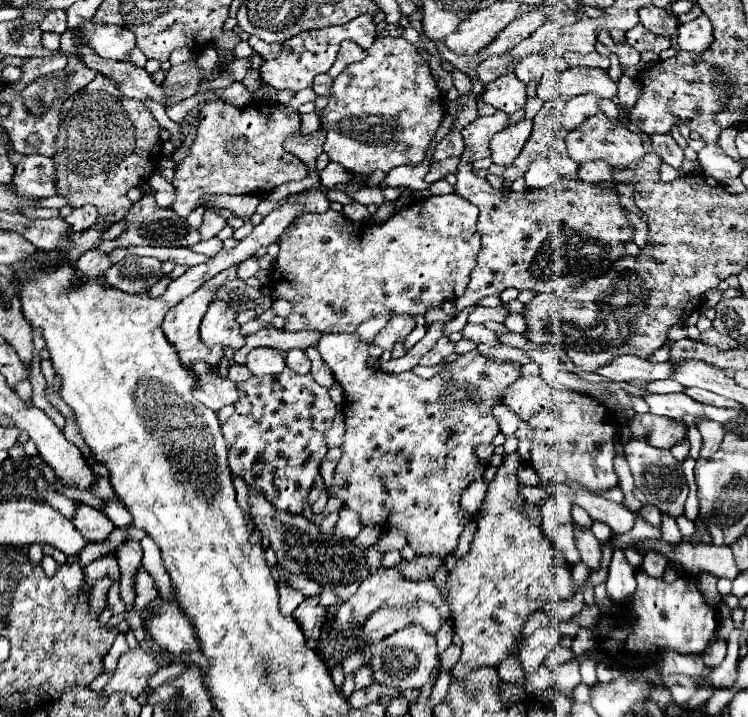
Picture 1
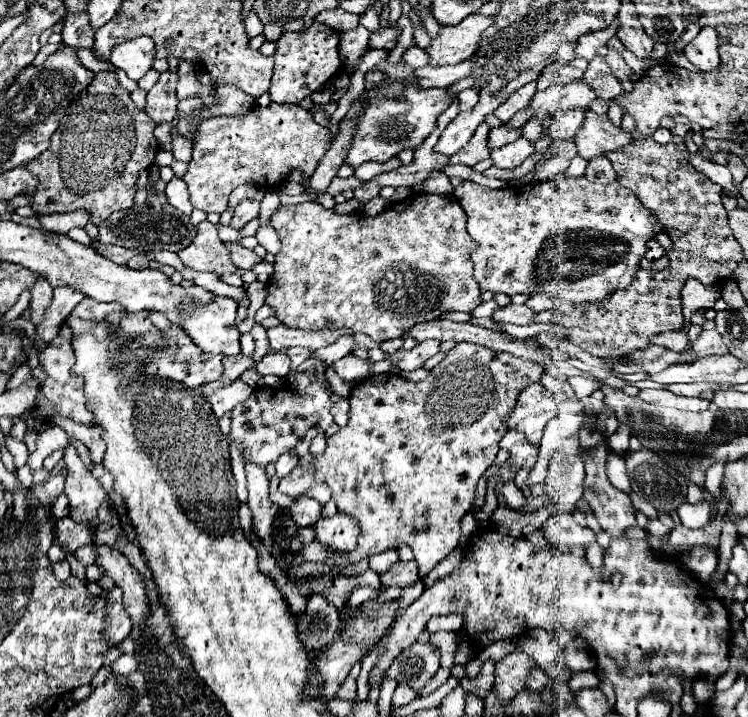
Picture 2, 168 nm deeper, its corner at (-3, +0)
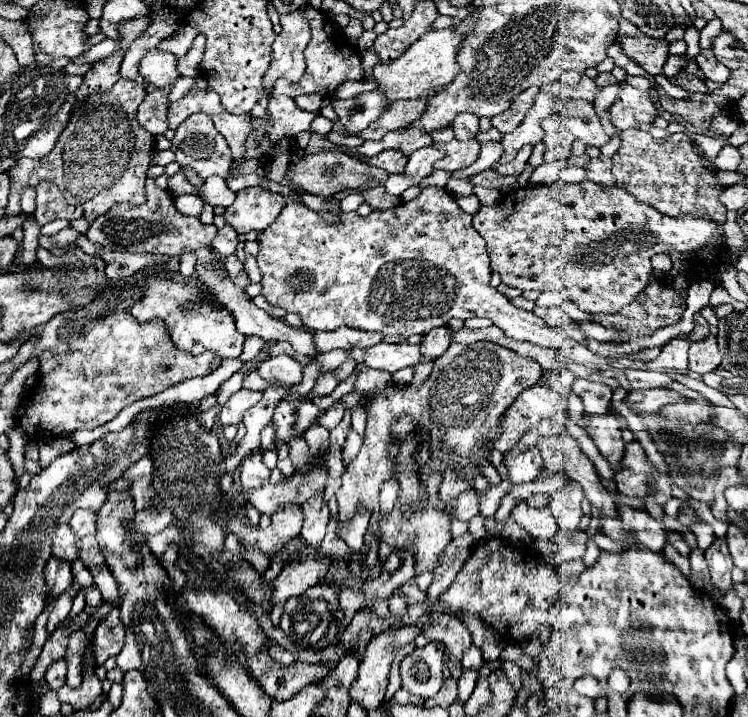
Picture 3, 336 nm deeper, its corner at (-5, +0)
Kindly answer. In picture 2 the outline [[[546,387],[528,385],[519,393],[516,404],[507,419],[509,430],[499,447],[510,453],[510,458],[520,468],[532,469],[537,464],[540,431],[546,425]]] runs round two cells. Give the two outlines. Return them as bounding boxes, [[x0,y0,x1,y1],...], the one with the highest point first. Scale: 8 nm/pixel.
[[507,385,546,445],[499,430,538,469]]

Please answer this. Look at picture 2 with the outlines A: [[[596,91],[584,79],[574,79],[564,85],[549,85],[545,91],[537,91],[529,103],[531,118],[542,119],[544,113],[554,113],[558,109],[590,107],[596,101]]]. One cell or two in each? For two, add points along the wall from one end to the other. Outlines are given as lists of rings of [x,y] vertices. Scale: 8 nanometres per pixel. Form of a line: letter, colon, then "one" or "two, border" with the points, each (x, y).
A: one

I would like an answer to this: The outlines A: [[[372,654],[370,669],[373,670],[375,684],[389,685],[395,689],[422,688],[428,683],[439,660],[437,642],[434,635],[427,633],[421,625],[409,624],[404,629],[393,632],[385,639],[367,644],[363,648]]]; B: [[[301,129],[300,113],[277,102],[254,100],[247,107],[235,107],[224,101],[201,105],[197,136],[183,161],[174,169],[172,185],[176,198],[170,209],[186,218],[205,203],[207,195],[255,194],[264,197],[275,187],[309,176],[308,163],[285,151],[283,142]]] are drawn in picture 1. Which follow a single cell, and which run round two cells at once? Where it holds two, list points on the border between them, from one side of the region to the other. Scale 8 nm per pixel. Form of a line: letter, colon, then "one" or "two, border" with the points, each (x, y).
A: one
B: one

